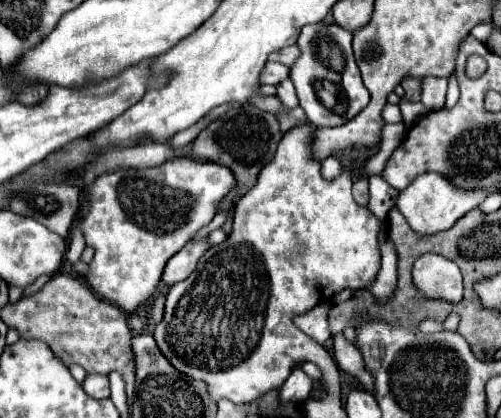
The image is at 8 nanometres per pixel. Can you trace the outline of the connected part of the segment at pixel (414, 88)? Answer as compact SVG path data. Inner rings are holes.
M405 77L401 81L401 87L405 89L405 99L419 101L419 93L421 93L421 79L419 77Z

